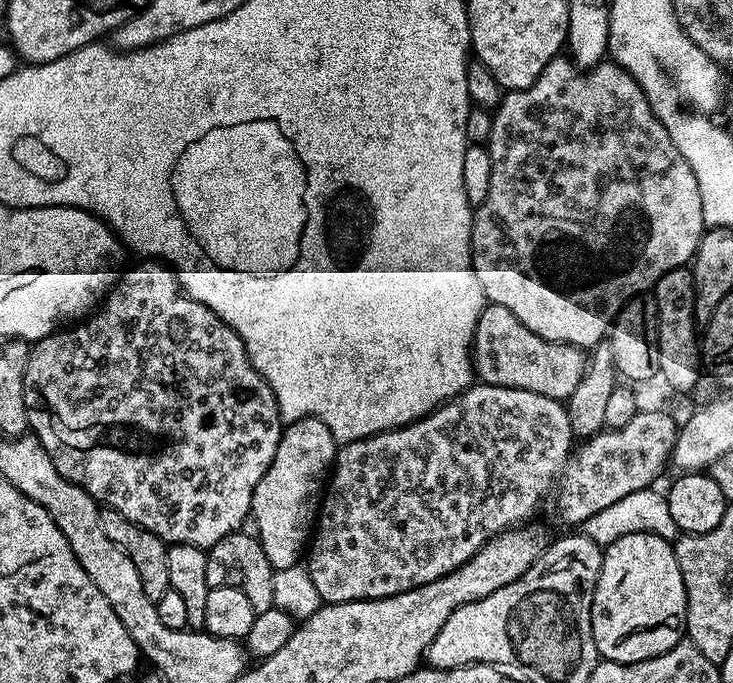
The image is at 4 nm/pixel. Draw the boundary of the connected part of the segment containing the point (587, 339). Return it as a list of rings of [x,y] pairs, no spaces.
[[[567,55],[555,56],[529,88],[508,90],[501,95],[500,105],[492,112],[492,129],[486,147],[492,159],[490,190],[483,202],[474,208],[472,269],[478,278],[478,286],[482,286],[485,301],[506,306],[506,310],[510,310],[526,330],[534,330],[538,338],[573,344],[575,348],[585,350],[595,348],[609,335],[612,321],[631,296],[655,289],[662,274],[685,267],[695,257],[696,248],[706,231],[698,178],[694,170],[690,170],[690,162],[686,162],[678,146],[674,146],[666,126],[662,126],[654,114],[642,86],[619,64],[601,62],[595,68],[581,70]]]

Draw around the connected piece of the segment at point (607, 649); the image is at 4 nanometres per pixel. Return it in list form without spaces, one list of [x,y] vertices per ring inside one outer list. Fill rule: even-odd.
[[[649,532],[626,534],[612,544],[607,545],[607,547],[603,549],[603,553],[604,561],[600,567],[598,582],[592,595],[592,633],[594,634],[597,653],[605,660],[613,660],[614,662],[622,662],[623,664],[633,664],[634,662],[642,662],[643,660],[654,658],[663,652],[669,652],[675,644],[679,644],[681,640],[685,639],[688,626],[686,622],[686,610],[688,609],[686,586],[682,582],[682,570],[678,566],[678,558],[676,557],[676,549],[673,541],[662,538],[658,534],[650,534]]]

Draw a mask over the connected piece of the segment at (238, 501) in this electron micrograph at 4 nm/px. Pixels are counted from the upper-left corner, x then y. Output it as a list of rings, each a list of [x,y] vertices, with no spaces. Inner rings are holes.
[[[140,262],[137,268],[117,279],[112,291],[91,315],[63,330],[51,332],[31,345],[24,371],[24,405],[31,435],[36,436],[46,454],[50,454],[62,478],[86,490],[97,504],[118,510],[122,518],[130,518],[130,522],[150,530],[150,534],[162,538],[165,544],[189,544],[205,550],[237,531],[240,523],[250,515],[254,486],[262,482],[262,474],[266,474],[270,462],[274,462],[282,431],[274,390],[264,381],[262,374],[254,370],[240,335],[222,322],[214,310],[186,295],[176,273],[163,262]]]

